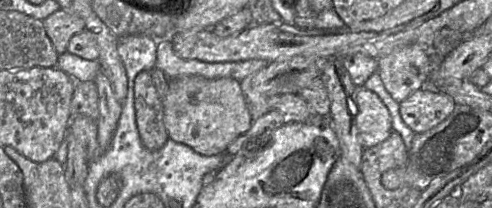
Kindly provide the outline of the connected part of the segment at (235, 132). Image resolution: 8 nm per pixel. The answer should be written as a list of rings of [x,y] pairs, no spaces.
[[[185,76],[169,80],[168,92],[162,100],[164,124],[169,138],[185,144],[195,152],[211,156],[226,152],[228,146],[249,130],[252,118],[241,90],[240,82],[233,78],[207,79],[201,76]]]

